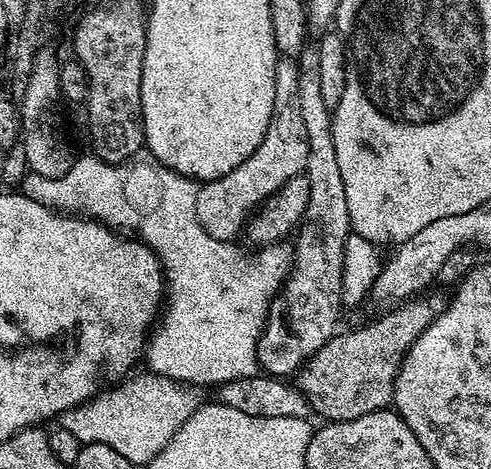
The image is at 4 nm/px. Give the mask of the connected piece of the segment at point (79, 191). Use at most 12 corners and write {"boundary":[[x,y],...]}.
{"boundary":[[141,150],[77,155],[19,191],[135,234],[160,259],[147,367],[257,375],[288,242],[210,238],[197,181]]}

